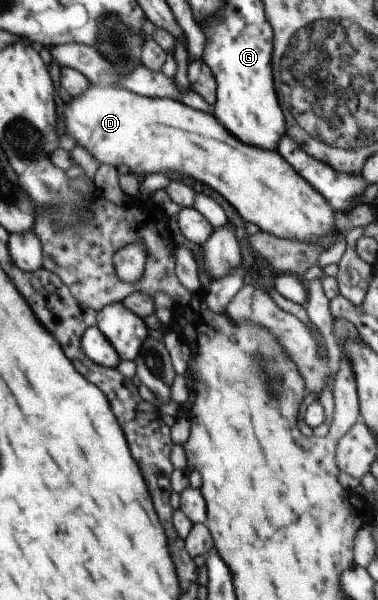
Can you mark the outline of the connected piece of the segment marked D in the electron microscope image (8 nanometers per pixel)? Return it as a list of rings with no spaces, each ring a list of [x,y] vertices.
[[[91,84],[84,94],[71,98],[70,102],[64,104],[64,126],[65,133],[72,136],[78,146],[86,148],[100,164],[126,164],[140,180],[146,174],[154,172],[172,172],[194,178],[216,190],[246,222],[252,222],[260,230],[274,236],[302,242],[318,242],[326,234],[337,233],[337,213],[330,208],[330,202],[326,202],[326,198],[318,190],[314,190],[314,186],[306,182],[280,153],[242,144],[212,114],[186,108],[184,104],[166,98],[146,98],[122,87],[99,87]]]

